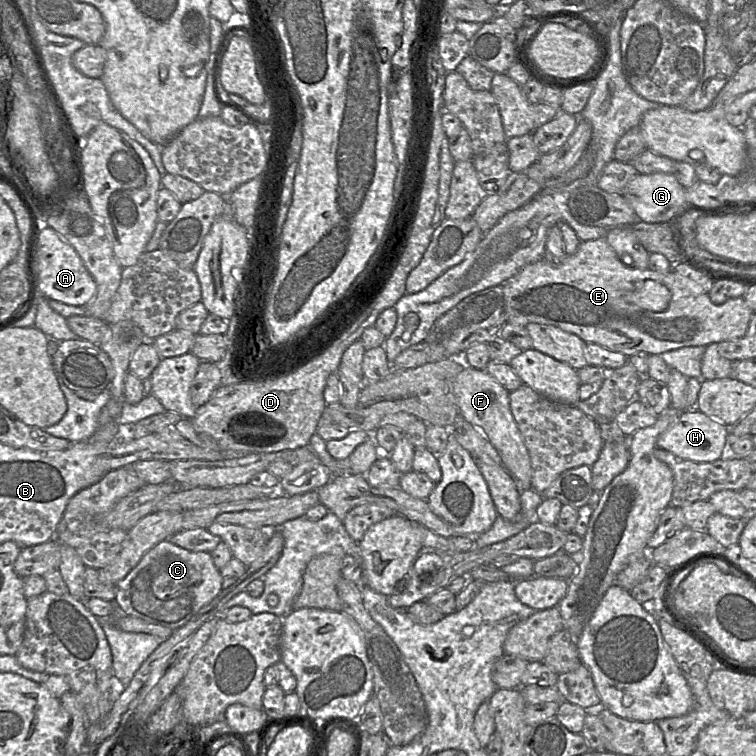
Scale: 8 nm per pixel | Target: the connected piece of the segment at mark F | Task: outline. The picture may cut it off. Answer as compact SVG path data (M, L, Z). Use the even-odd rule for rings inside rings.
M465 367L456 377L453 383L453 391L459 410L459 415L467 422L479 429L496 448L504 467L509 471L519 487L519 495L523 490L531 489L533 470L528 450L524 444L523 437L510 409L509 391L507 391L486 370Z

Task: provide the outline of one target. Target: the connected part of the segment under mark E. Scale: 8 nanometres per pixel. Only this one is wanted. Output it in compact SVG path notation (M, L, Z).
M606 237L581 242L577 251L567 255L559 264L553 264L546 259L538 260L523 267L516 275L506 280L503 284L503 294L506 310L506 321L511 324L526 326L529 323L547 324L559 327L560 329L576 334L586 343L596 343L610 351L620 352L627 357L642 351L650 355L660 355L663 352L675 350L686 346L704 346L712 343L720 343L743 337L754 311L748 306L744 297L730 298L722 304L714 304L708 294L694 294L687 288L687 279L671 269L668 272L657 272L649 269L630 268L624 265L617 257L615 251L606 241Z

